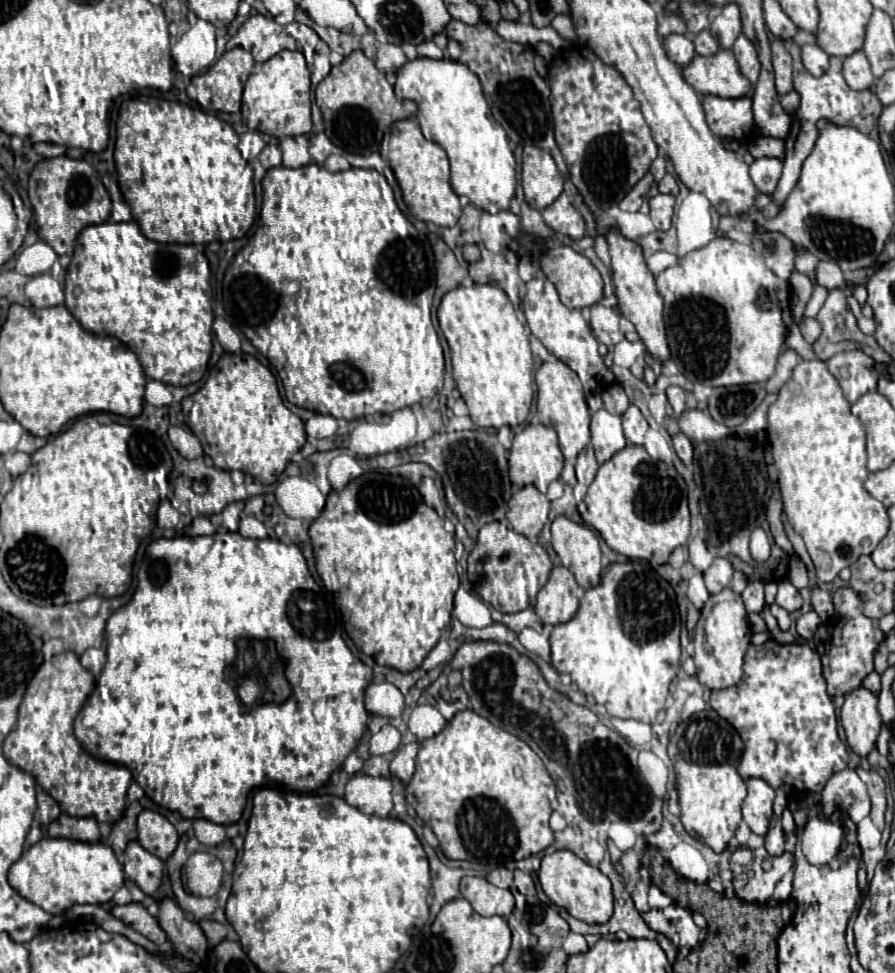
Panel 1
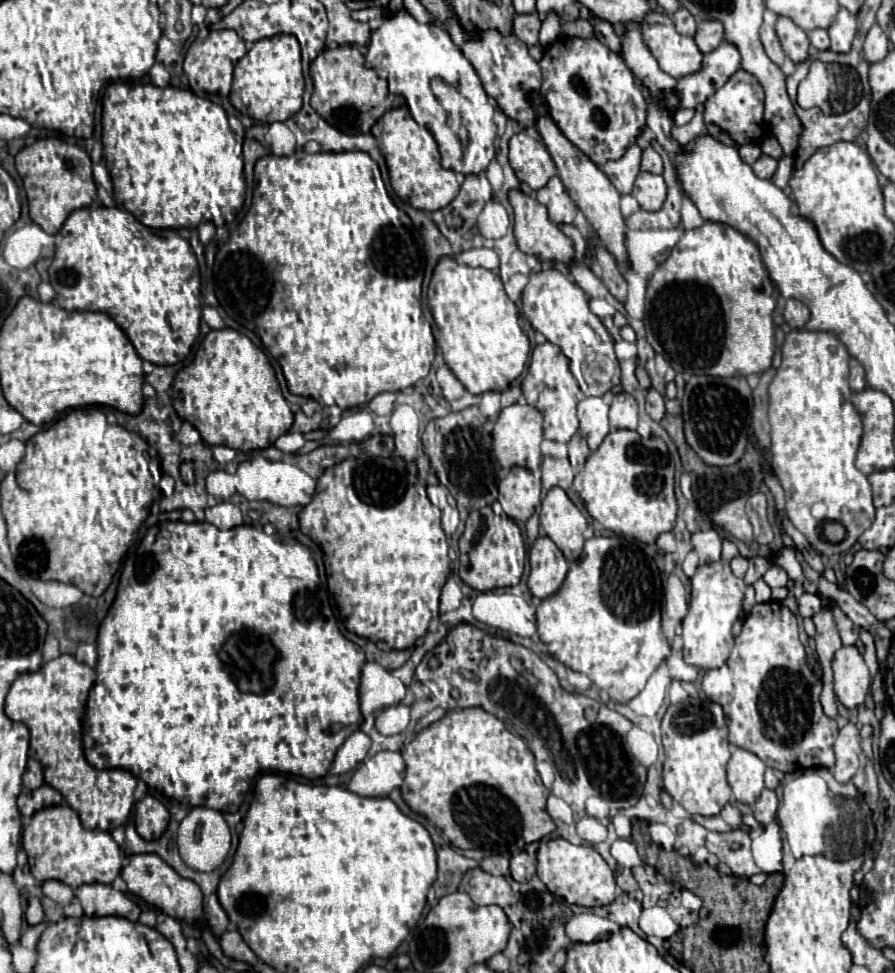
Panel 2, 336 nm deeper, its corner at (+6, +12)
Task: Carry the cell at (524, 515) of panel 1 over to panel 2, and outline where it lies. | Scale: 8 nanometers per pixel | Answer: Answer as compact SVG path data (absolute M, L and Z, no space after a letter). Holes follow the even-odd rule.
M514 466L498 484L502 510L516 522L526 522L542 501L541 481L526 468Z

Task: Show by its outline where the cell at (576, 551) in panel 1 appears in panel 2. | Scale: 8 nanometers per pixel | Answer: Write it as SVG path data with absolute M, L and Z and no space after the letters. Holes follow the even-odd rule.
M552 488L546 494L540 512L541 532L562 550L568 562L576 562L582 556L586 526L584 514L562 488Z

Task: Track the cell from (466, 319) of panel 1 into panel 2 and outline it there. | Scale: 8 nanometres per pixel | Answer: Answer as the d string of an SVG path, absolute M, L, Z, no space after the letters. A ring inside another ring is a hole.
M442 258L434 268L434 276L428 286L427 300L434 322L440 330L438 346L442 348L448 368L464 384L464 388L470 394L508 390L510 384L524 372L530 354L530 342L518 326L518 310L514 302L510 302L510 298L506 296L500 276L486 268L470 268L458 264L454 258Z

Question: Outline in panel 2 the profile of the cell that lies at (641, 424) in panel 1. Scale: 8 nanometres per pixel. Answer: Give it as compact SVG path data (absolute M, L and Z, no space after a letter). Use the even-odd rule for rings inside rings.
M628 392L616 394L610 406L610 428L636 430L636 424L638 424L638 404L634 396L630 396Z

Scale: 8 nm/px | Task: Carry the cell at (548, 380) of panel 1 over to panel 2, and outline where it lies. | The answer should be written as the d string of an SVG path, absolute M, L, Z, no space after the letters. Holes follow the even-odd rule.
M544 342L534 348L528 374L522 382L522 394L526 402L538 408L544 416L544 438L554 442L568 442L578 430L576 404L578 404L578 382L568 368L568 358L562 350L550 342Z

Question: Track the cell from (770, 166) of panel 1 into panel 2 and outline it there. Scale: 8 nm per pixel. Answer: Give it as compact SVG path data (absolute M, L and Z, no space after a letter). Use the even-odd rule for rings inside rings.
M762 154L762 156L752 164L752 170L754 170L754 174L756 174L758 178L772 178L776 166L778 166L778 162L776 162L774 158Z

